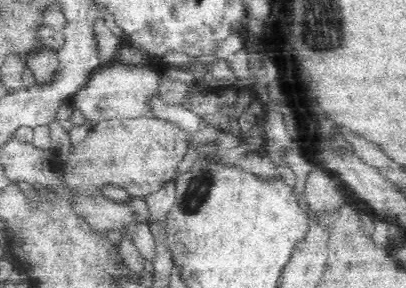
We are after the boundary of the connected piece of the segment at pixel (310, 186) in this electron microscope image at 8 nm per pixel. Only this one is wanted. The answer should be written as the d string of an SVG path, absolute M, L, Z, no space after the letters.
M321 167L311 171L304 187L304 198L311 211L331 211L341 207L344 198L338 191L338 184L336 176Z

